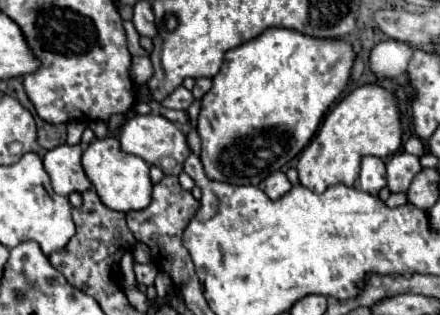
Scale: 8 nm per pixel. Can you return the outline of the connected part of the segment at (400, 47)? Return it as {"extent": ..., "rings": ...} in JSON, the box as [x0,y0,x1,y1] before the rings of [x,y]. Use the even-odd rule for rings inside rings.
{"extent":[369,40,411,77],"rings":[[[388,40],[376,45],[371,51],[369,63],[379,77],[399,77],[405,73],[411,59],[411,47],[401,41]]]}

